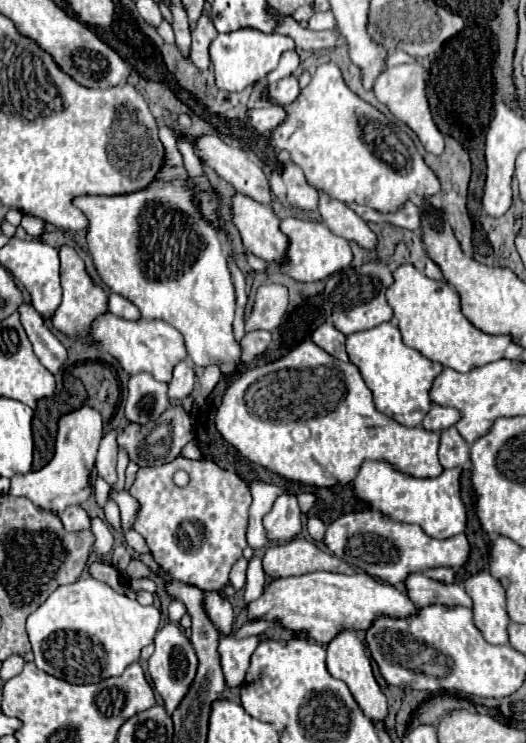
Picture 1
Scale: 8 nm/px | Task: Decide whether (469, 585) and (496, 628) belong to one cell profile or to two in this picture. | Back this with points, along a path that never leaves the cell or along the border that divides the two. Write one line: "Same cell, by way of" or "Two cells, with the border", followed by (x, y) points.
Same cell, by way of (484, 606)

